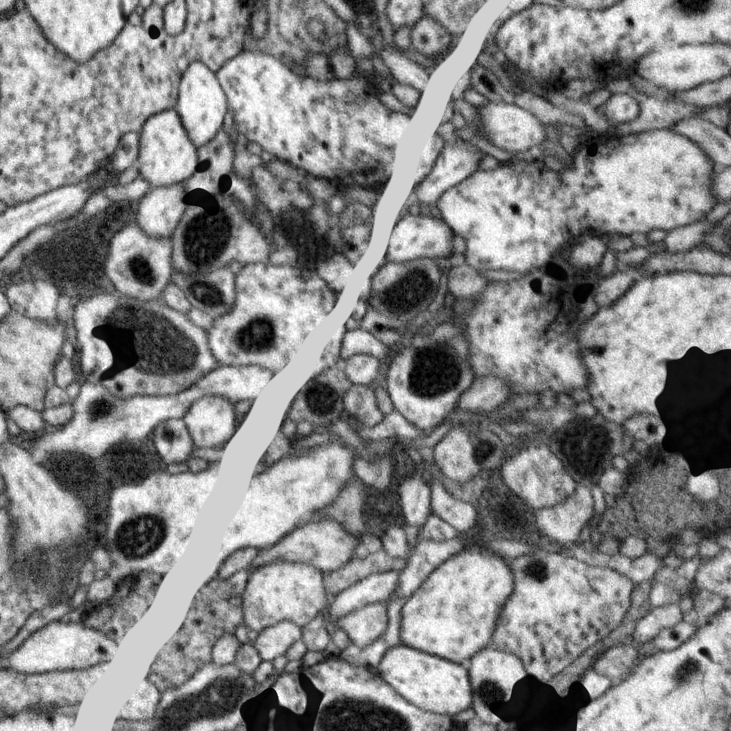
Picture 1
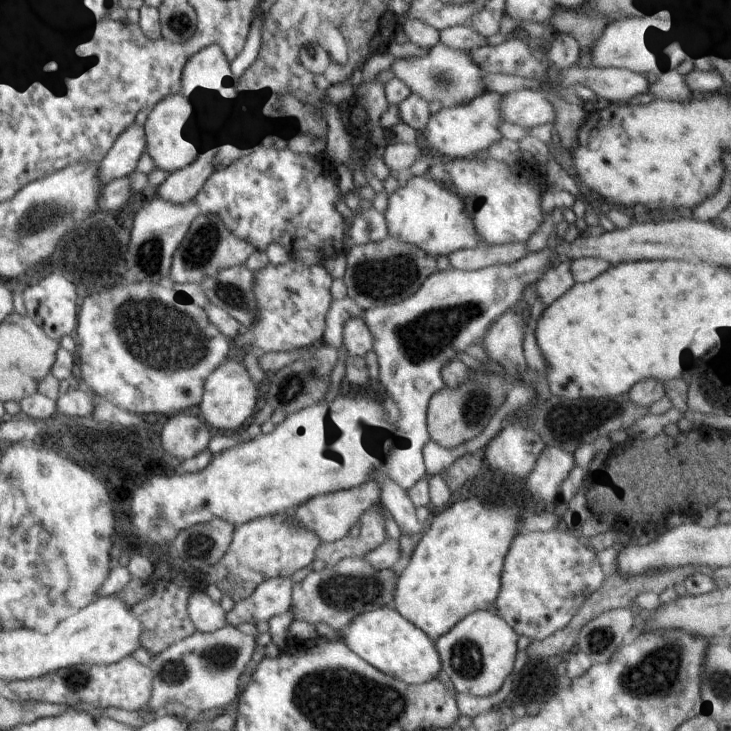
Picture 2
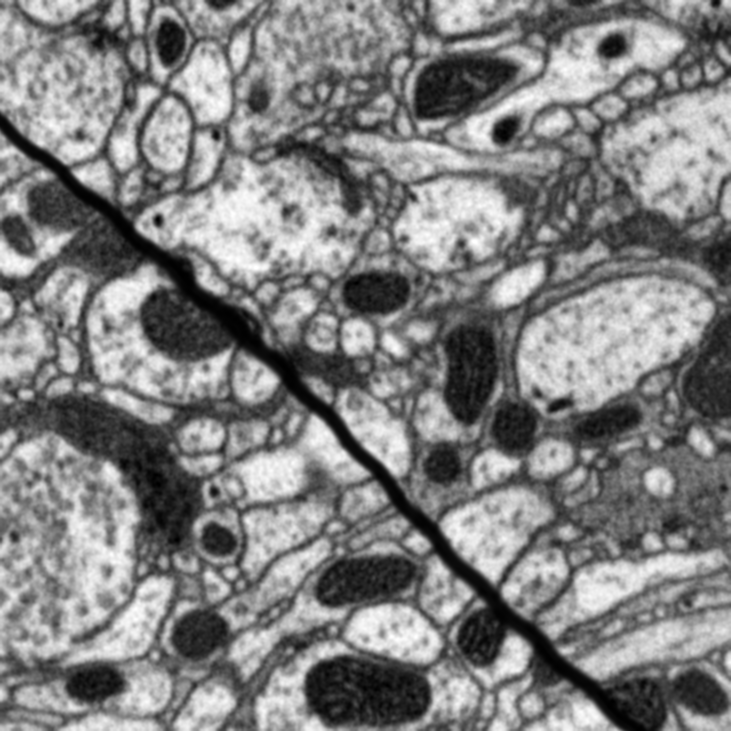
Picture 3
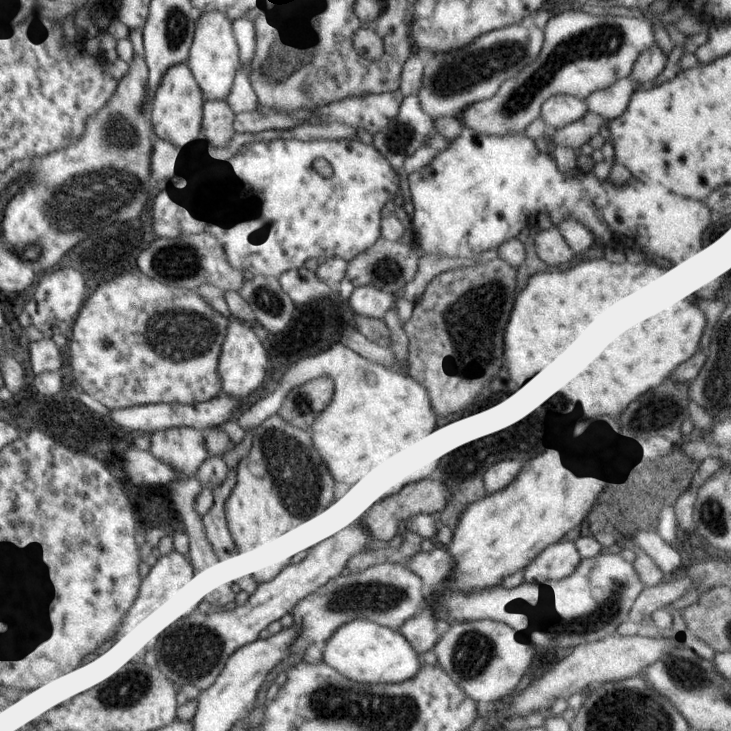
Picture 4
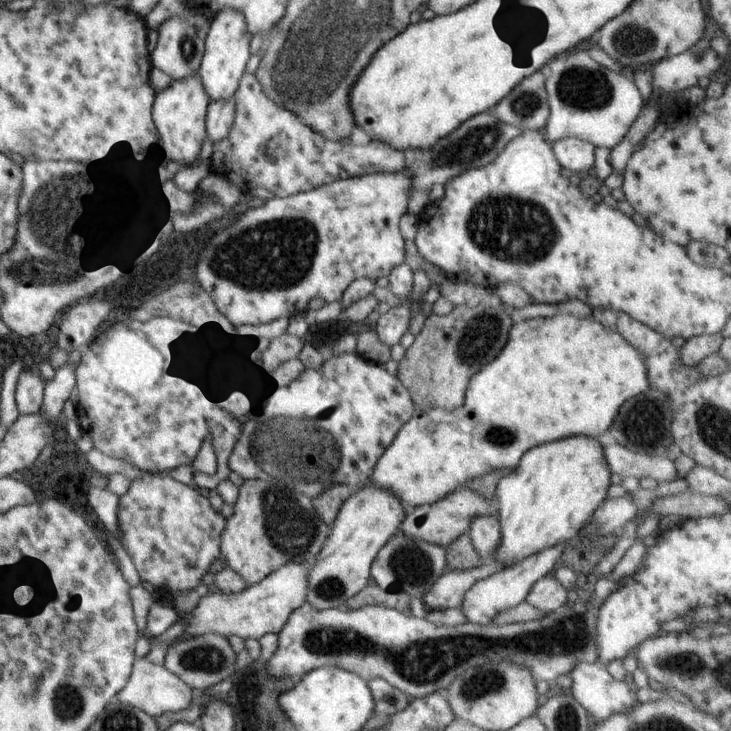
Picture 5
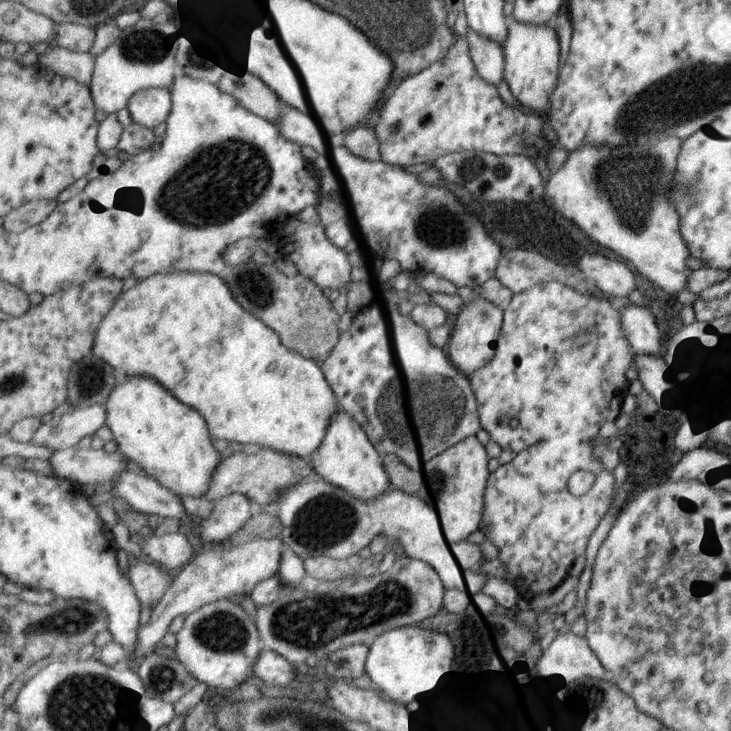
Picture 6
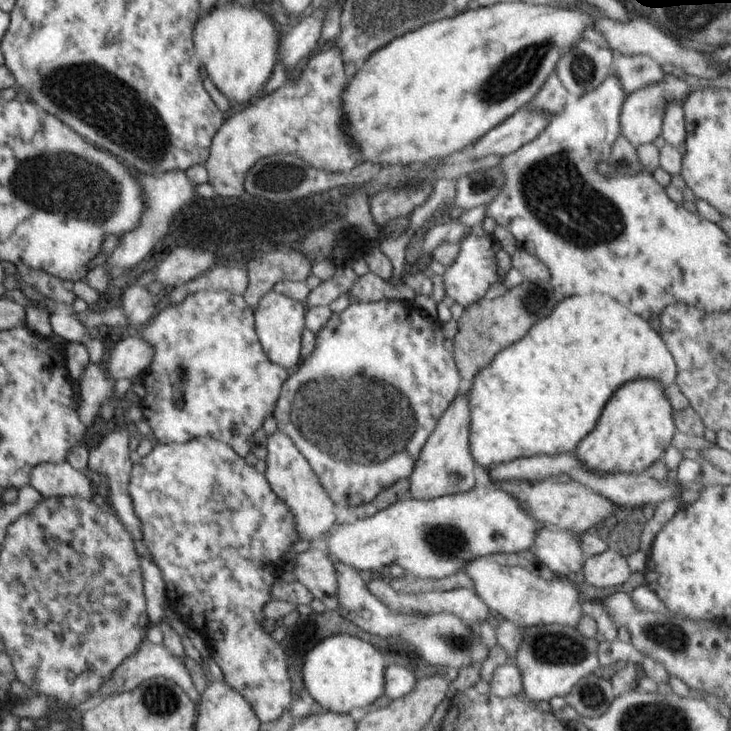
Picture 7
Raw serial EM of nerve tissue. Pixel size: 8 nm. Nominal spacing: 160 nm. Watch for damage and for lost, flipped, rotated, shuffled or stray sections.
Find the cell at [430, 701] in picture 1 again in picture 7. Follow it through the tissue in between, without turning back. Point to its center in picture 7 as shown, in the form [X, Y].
[345, 672]

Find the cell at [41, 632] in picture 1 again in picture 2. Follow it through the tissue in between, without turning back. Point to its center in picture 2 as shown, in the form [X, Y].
[102, 634]

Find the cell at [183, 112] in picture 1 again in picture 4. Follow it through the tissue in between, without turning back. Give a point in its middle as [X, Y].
[215, 58]

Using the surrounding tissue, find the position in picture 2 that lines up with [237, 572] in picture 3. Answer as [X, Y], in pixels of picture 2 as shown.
[229, 581]

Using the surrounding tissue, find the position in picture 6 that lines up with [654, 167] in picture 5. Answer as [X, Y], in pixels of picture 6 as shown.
[71, 126]

